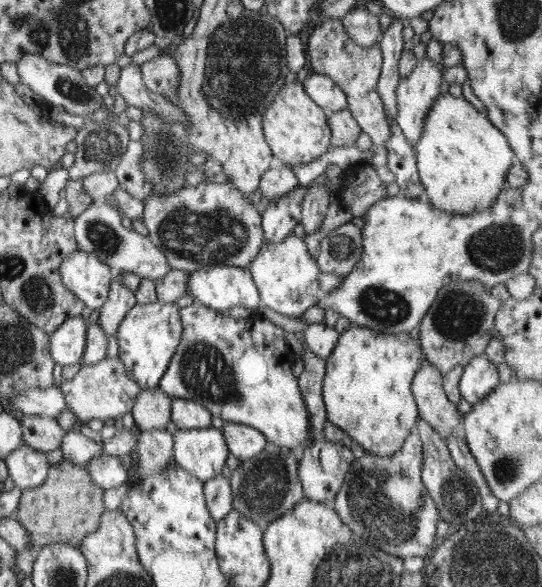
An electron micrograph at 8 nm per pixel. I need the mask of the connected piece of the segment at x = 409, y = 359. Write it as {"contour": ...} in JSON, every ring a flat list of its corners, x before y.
{"contour":[[351,325,339,334,338,343,325,361,322,395,328,421,348,433,368,455,388,457,396,454,411,434,410,429,418,423,419,411,411,385,420,369,422,356,421,343,412,339,408,332,389,334]]}

